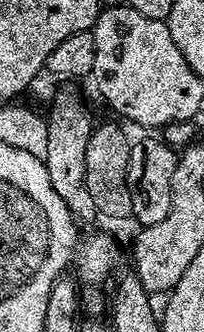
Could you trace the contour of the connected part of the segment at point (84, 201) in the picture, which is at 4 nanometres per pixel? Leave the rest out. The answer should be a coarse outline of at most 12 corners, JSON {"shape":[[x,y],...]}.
{"shape":[[58,93],[46,117],[46,170],[79,222],[96,217],[84,171],[90,113]]}

